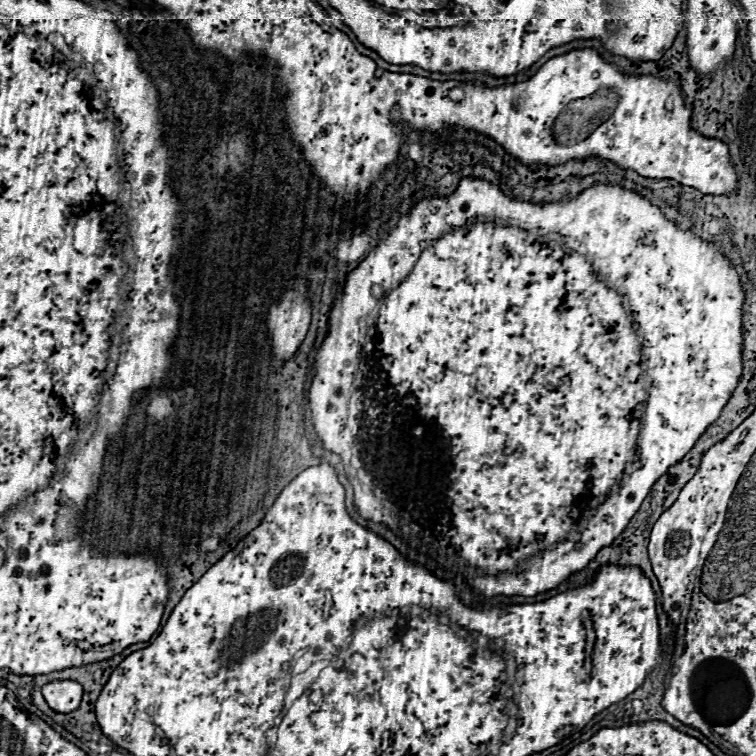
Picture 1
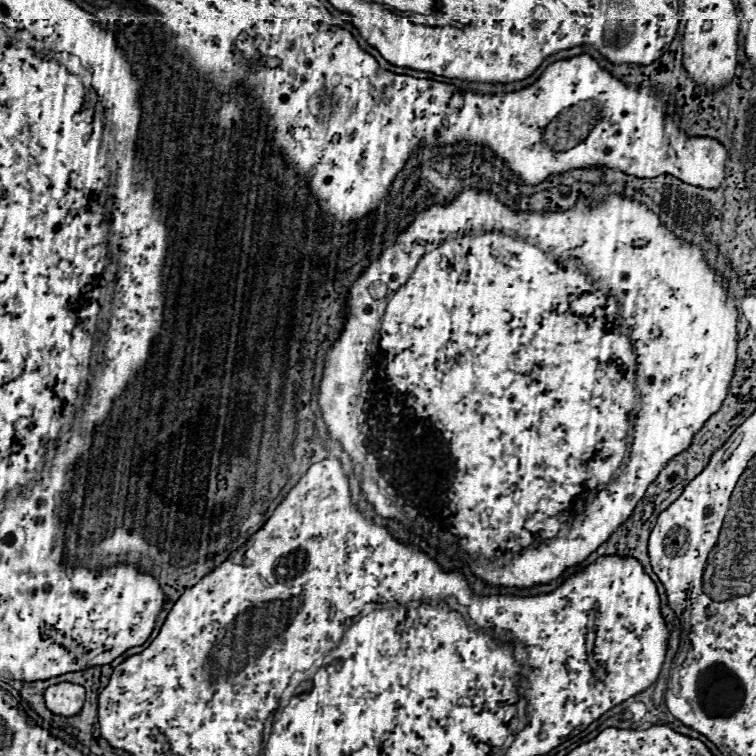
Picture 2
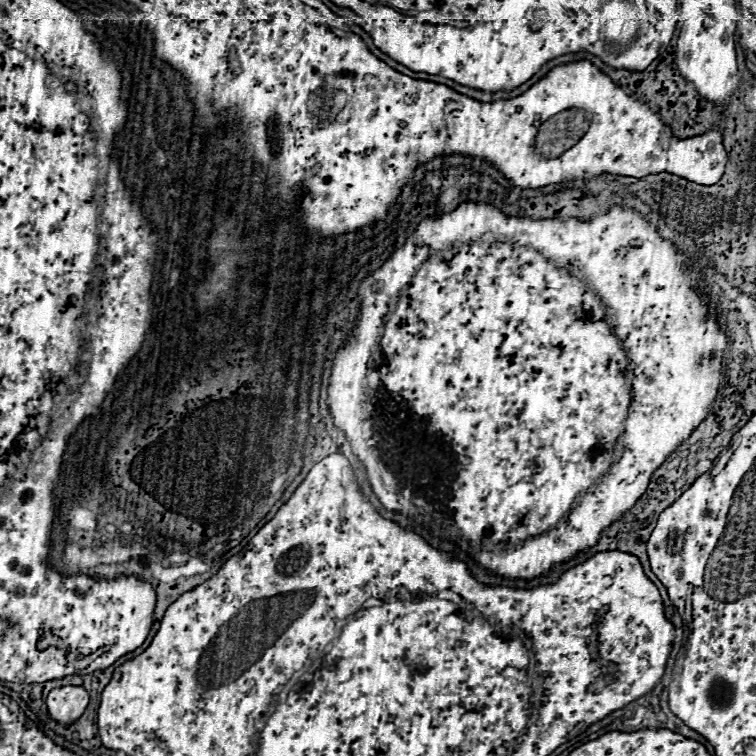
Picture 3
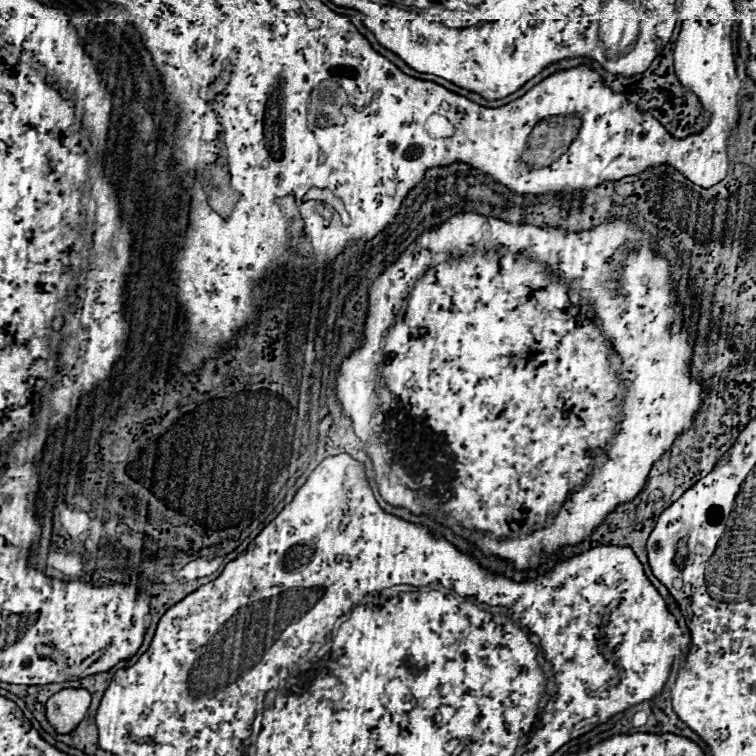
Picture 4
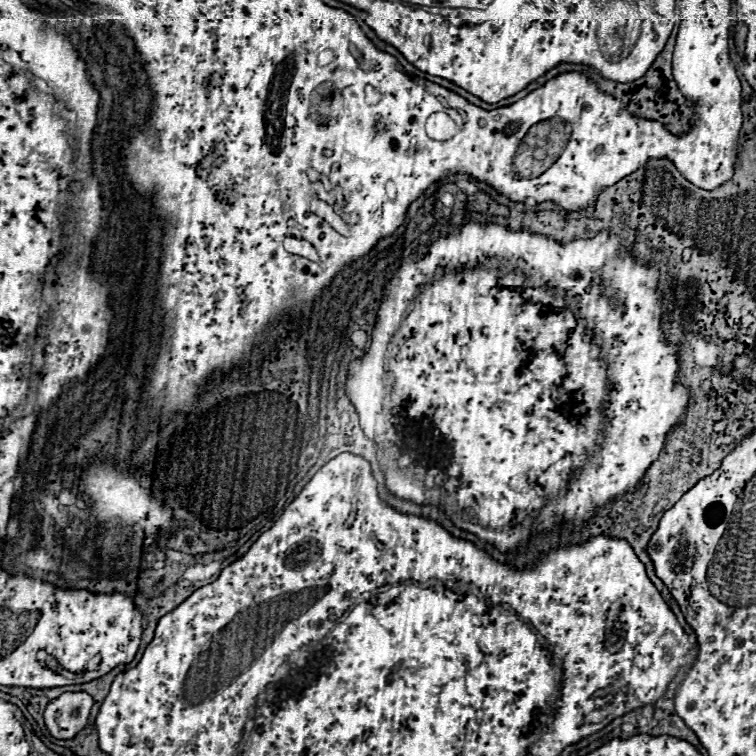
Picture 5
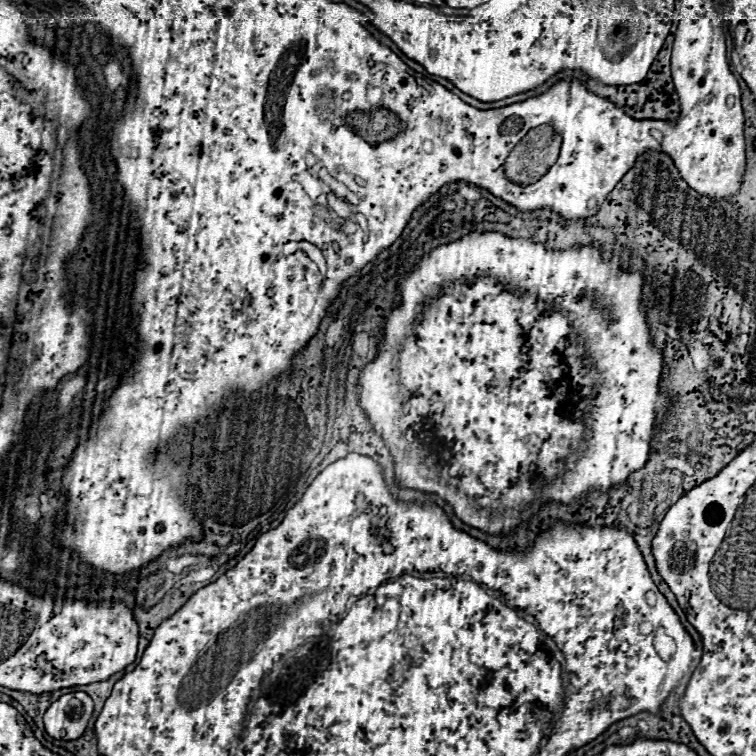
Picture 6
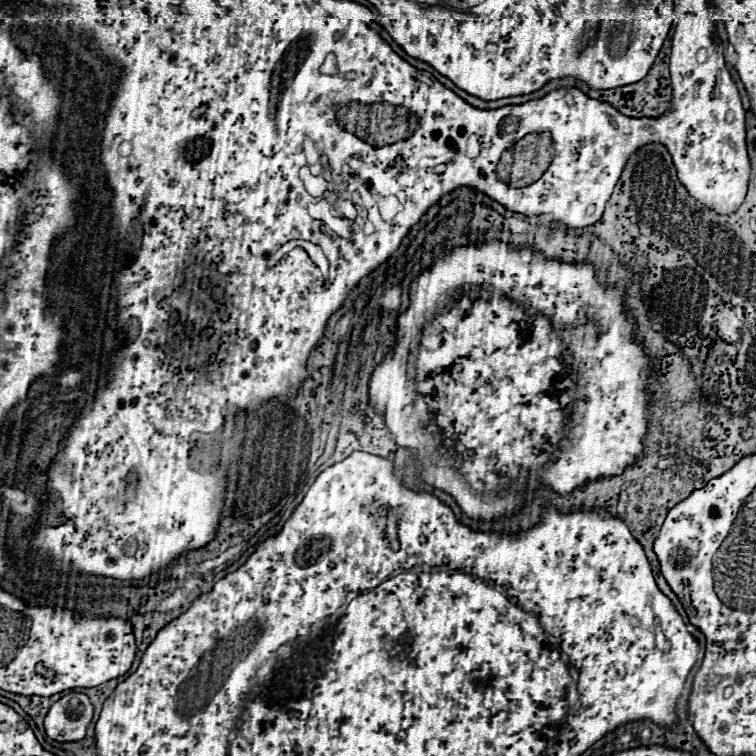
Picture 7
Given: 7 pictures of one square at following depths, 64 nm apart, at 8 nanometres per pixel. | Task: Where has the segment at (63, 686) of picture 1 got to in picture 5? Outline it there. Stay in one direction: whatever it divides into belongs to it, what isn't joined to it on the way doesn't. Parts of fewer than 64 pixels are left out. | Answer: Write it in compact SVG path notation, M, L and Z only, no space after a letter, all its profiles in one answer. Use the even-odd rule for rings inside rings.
M66 692L52 700L44 712L46 728L54 738L74 738L88 722L92 696L86 692Z

